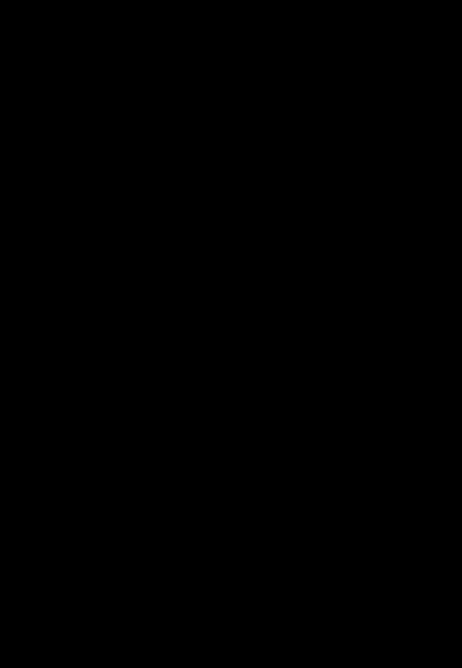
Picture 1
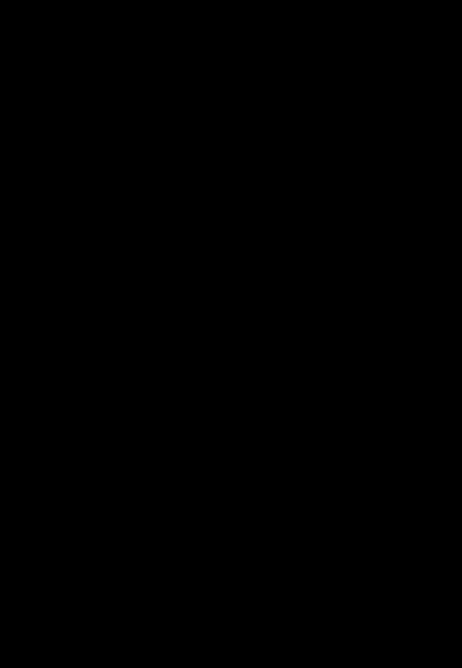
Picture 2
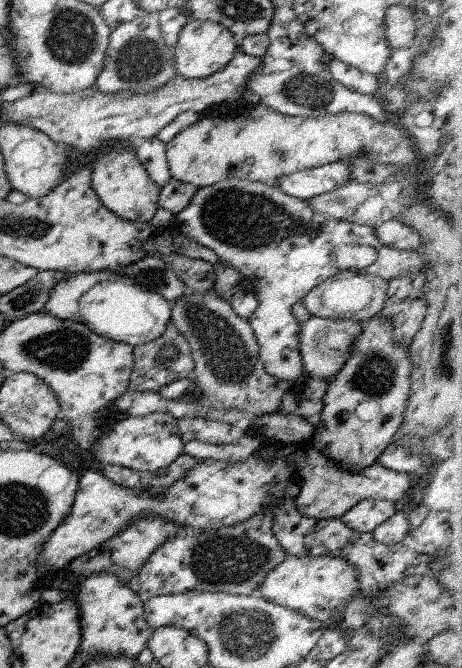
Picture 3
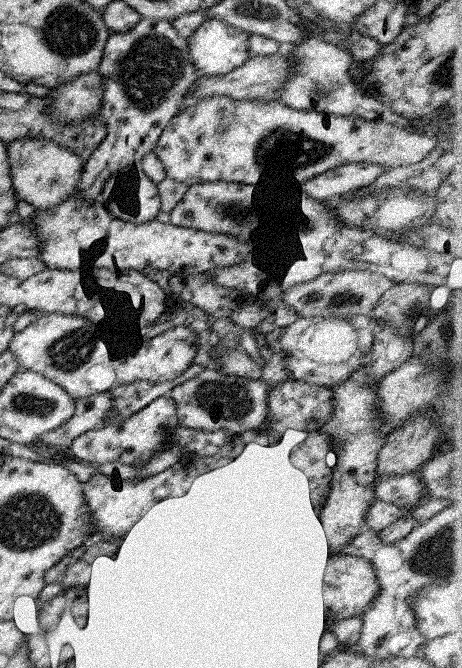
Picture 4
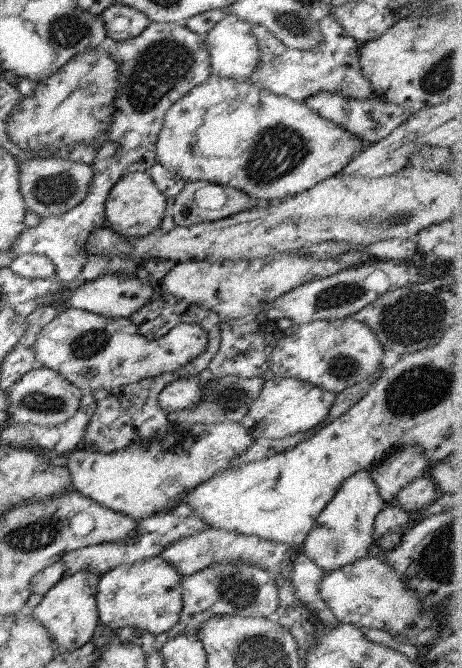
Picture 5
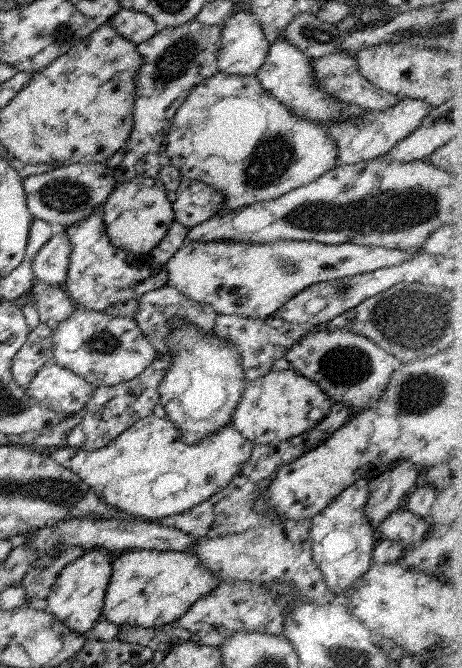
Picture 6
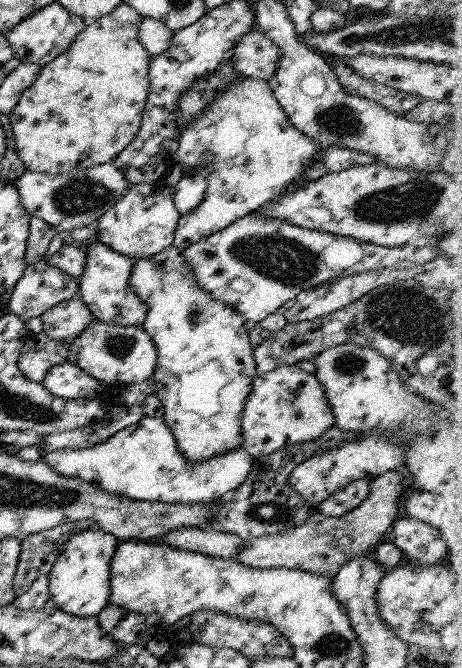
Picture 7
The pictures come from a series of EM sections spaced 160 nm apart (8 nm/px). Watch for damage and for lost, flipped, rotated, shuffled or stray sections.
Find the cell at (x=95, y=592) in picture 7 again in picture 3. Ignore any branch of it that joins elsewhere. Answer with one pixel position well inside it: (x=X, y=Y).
(x=44, y=642)

